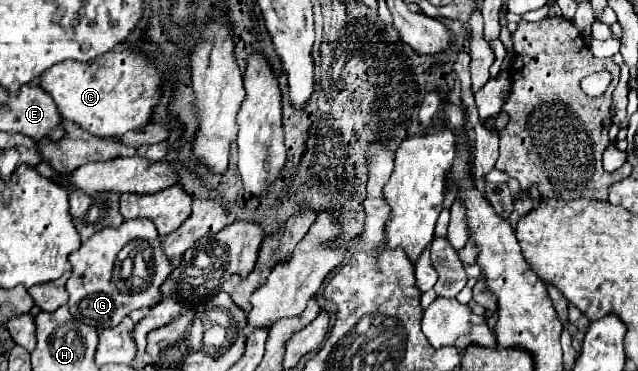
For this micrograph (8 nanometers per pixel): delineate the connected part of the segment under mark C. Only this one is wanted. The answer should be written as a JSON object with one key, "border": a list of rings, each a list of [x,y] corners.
{"border":[[[125,49],[109,51],[87,63],[77,63],[77,61],[57,63],[57,67],[51,67],[39,77],[39,87],[53,97],[59,115],[101,139],[117,139],[127,131],[147,125],[151,111],[159,101],[159,83],[161,83],[161,71],[153,63],[149,63],[147,57]]]}

